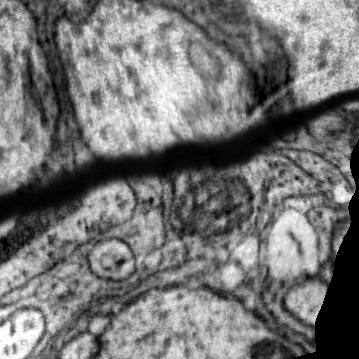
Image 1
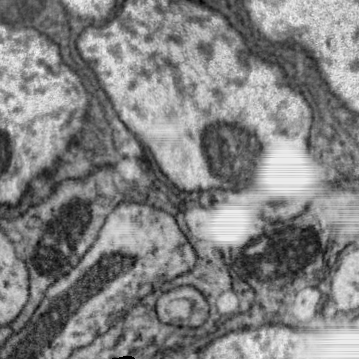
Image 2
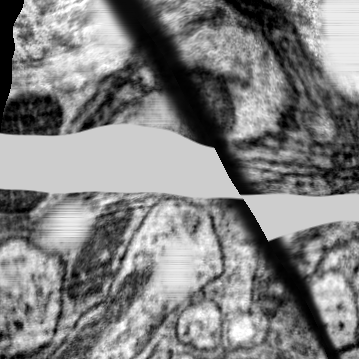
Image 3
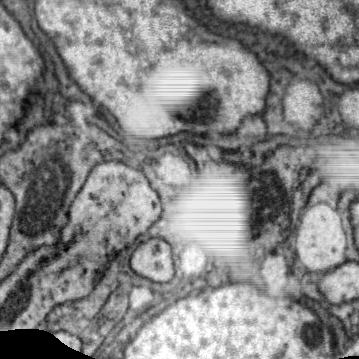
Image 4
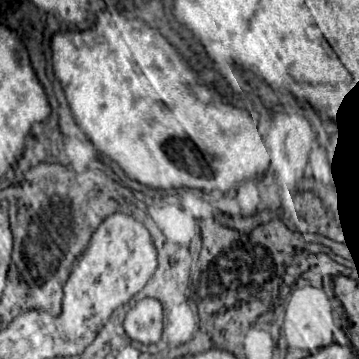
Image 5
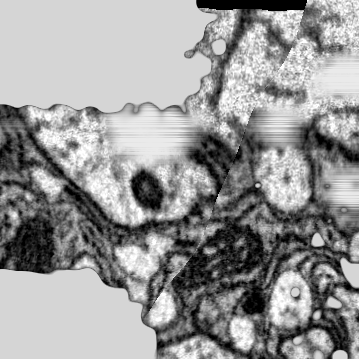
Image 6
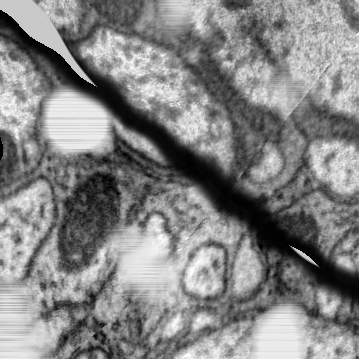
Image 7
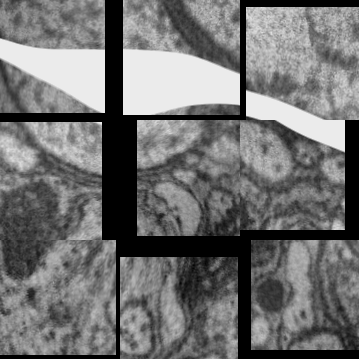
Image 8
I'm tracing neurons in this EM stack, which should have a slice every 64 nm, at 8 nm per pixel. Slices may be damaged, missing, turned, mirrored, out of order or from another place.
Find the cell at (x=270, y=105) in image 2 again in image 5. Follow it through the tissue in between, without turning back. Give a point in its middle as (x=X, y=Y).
(x=132, y=98)

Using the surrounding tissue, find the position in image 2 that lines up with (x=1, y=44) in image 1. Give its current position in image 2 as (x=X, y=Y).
(x=32, y=69)

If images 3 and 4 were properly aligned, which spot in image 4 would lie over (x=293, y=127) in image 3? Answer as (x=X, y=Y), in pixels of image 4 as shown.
(x=280, y=108)

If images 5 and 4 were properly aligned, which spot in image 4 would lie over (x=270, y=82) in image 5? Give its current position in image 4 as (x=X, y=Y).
(x=273, y=44)

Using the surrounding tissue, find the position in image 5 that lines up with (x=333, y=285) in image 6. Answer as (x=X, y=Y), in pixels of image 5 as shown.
(x=330, y=272)

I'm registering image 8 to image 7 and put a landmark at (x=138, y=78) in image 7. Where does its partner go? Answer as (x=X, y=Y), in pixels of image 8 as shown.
(x=99, y=13)

